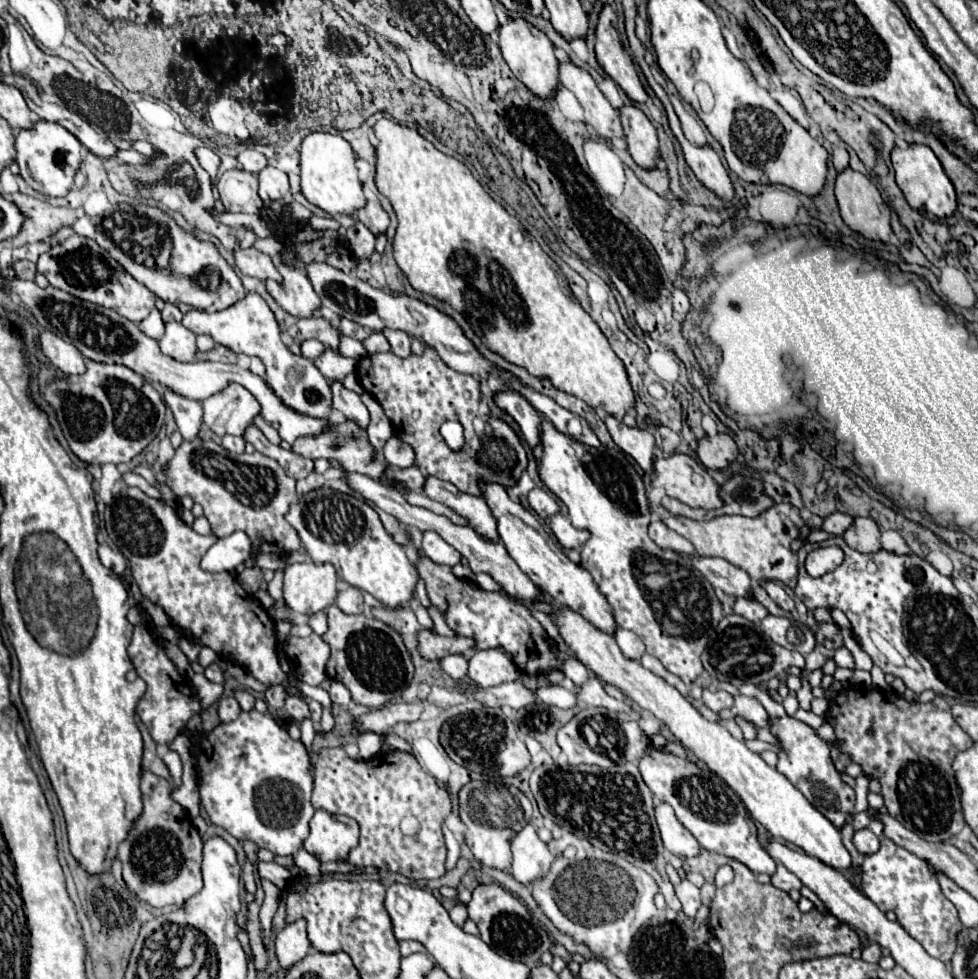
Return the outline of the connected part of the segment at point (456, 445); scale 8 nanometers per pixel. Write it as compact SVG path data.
M444 422L442 428L442 438L446 440L446 444L454 450L460 450L462 444L464 444L464 428L460 422Z

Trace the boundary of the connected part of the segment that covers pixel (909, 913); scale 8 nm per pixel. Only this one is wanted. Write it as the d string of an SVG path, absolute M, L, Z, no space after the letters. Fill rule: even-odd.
M882 838L880 850L876 854L870 854L864 858L862 864L862 892L868 894L868 898L882 910L892 910L902 924L902 928L922 944L922 948L942 960L950 962L956 946L958 946L958 934L962 930L962 924L958 920L958 912L954 904L940 892L940 884L936 876L928 870L926 860L920 860L916 854L908 852L906 848L900 848L888 838Z

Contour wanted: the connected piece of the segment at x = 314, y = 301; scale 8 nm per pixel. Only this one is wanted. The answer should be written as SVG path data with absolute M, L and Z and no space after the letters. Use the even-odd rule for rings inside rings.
M276 260L276 268L282 274L284 284L280 286L274 280L266 280L266 288L272 298L292 316L312 318L314 312L320 308L320 298L316 296L308 276L292 266L282 264L280 260Z

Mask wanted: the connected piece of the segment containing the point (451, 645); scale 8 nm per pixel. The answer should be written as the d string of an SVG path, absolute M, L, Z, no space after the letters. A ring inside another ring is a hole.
M428 630L418 632L418 652L424 660L440 660L448 654L464 654L474 646L472 638L456 636L444 638L440 634L430 634Z

